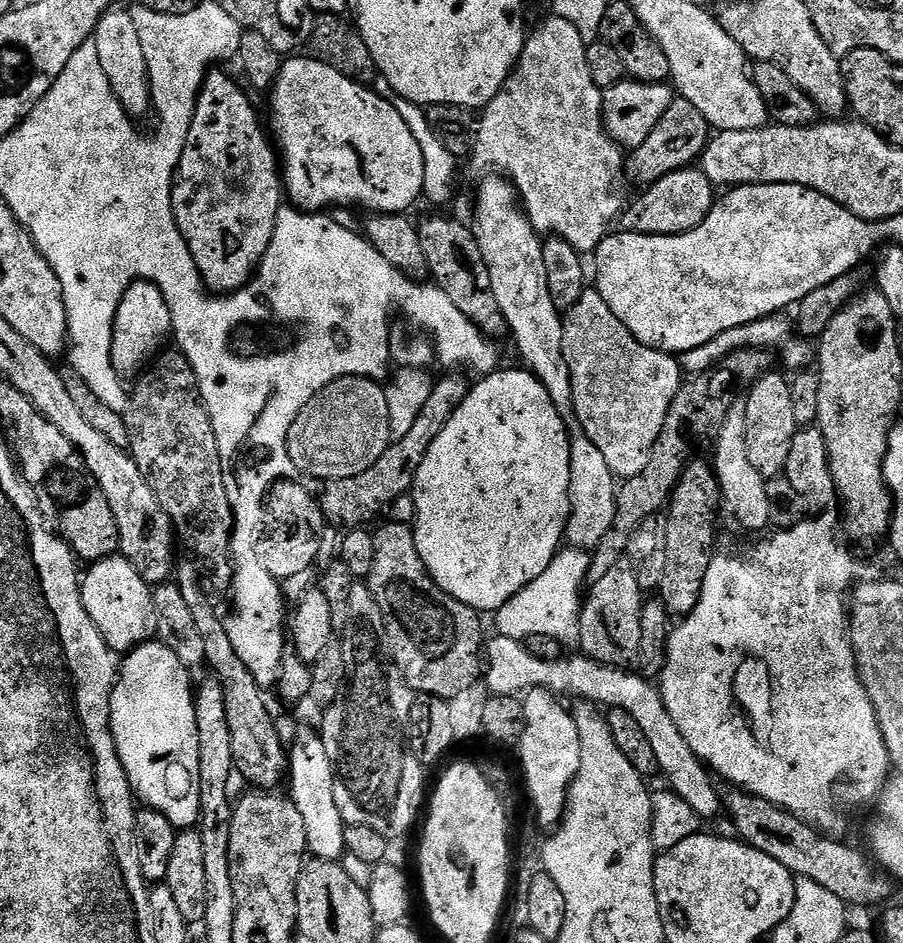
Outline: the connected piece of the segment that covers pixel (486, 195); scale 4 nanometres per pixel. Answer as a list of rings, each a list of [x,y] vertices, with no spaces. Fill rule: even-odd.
[[[488,174],[483,177],[480,184],[480,193],[476,196],[476,224],[471,225],[472,233],[476,235],[478,250],[482,250],[482,262],[486,262],[486,270],[490,270],[490,286],[494,286],[494,298],[498,298],[498,306],[508,323],[511,339],[516,339],[516,348],[524,359],[523,367],[534,373],[539,378],[546,392],[550,394],[550,400],[558,410],[558,414],[564,419],[564,425],[568,431],[570,446],[570,514],[568,515],[568,527],[566,540],[573,548],[581,550],[595,550],[606,534],[614,526],[616,521],[616,497],[618,491],[617,477],[613,476],[606,458],[602,458],[602,450],[590,442],[590,438],[584,435],[582,426],[578,422],[576,412],[572,408],[572,383],[570,382],[570,366],[566,366],[566,354],[562,350],[562,330],[564,322],[562,313],[554,306],[554,298],[550,298],[550,286],[546,286],[546,262],[542,262],[541,233],[533,228],[528,221],[528,214],[522,207],[522,201],[512,181],[499,175]]]

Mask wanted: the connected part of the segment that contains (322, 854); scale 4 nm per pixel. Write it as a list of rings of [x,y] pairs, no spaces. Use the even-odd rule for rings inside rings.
[[[314,731],[300,734],[295,744],[290,748],[290,784],[292,780],[292,792],[290,798],[296,806],[298,812],[302,814],[302,822],[306,822],[306,838],[308,839],[308,851],[317,860],[339,861],[345,855],[344,830],[345,822],[342,814],[338,814],[338,802],[334,802],[334,778],[336,771],[332,769],[330,754],[326,754],[326,746],[319,735]]]

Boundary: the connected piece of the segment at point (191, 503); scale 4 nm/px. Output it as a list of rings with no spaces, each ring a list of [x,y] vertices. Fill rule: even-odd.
[[[179,350],[161,351],[154,363],[135,381],[128,397],[128,411],[123,418],[128,423],[128,448],[132,460],[142,470],[146,482],[154,490],[162,510],[172,519],[173,529],[183,534],[192,520],[192,548],[209,564],[216,568],[216,576],[224,582],[231,581],[234,571],[230,563],[228,547],[233,547],[236,530],[236,515],[232,512],[226,482],[222,474],[222,462],[218,442],[214,438],[214,426],[208,413],[208,407],[198,395],[197,382],[190,362]]]

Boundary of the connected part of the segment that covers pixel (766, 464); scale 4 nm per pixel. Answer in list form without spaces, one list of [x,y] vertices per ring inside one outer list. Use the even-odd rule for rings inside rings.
[[[772,370],[760,377],[746,396],[746,446],[750,450],[750,462],[754,462],[754,470],[766,478],[783,473],[786,460],[790,458],[790,446],[798,431],[792,385],[789,377],[779,376],[777,372]]]

